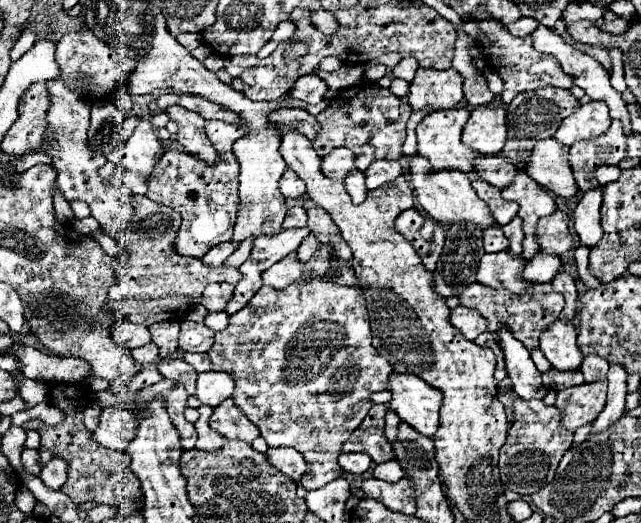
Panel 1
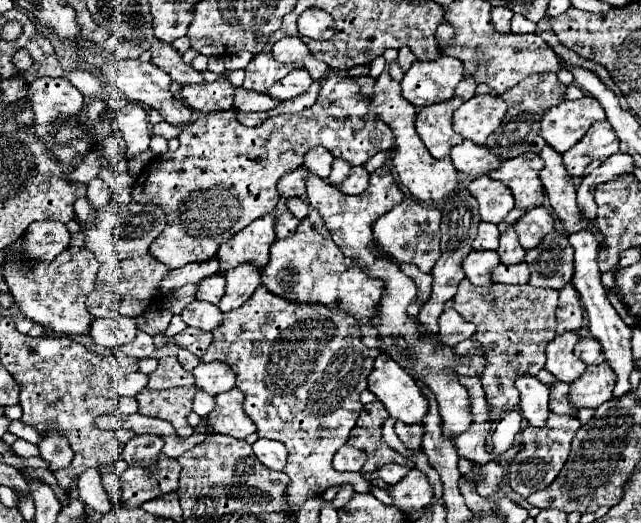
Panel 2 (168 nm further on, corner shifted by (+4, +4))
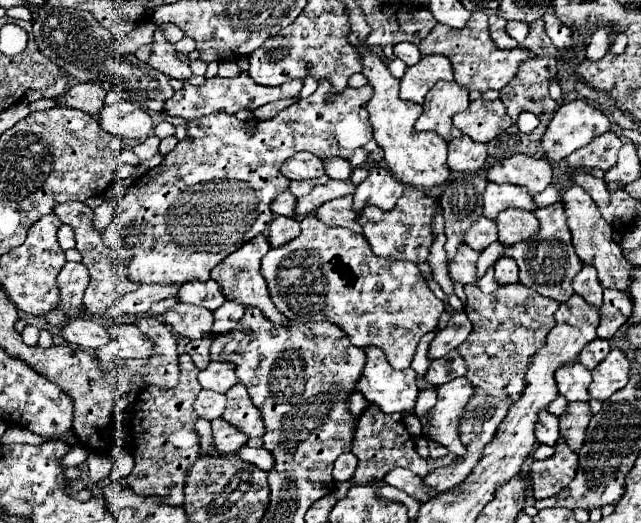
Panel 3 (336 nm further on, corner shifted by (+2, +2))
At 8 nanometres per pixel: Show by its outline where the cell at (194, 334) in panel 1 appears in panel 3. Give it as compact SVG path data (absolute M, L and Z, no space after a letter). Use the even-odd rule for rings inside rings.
M203 336L199 340L191 340L187 346L185 346L185 352L193 358L195 366L199 370L207 368L207 364L211 362L209 360L209 346L211 346L211 336Z

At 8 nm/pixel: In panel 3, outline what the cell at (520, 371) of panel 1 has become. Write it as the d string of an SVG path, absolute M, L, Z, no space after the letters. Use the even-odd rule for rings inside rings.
M541 412L535 434L537 434L539 444L555 446L557 440L559 440L559 420L553 414L549 414L549 412Z

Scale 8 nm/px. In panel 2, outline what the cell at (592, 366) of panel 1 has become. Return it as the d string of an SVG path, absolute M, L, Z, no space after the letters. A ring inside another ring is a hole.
M591 336L579 338L579 342L575 344L575 356L577 356L577 358L581 358L581 360L583 360L587 366L605 362L599 342L597 342L595 338L591 338Z

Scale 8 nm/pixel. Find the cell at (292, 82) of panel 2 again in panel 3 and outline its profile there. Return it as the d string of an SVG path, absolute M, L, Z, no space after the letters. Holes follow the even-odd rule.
M241 72L239 76L235 78L221 78L221 76L215 76L215 78L207 78L207 82L203 86L191 86L191 84L183 84L181 90L177 90L165 104L163 104L163 114L167 116L179 116L179 118L185 118L185 120L195 120L195 118L201 118L201 116L207 116L211 112L225 112L225 114L237 114L239 110L255 110L263 104L269 104L269 102L275 102L275 100L281 100L281 98L293 98L299 94L303 86L303 80L291 80L291 82L285 82L285 84L279 84L279 86L259 86L255 84L247 72Z

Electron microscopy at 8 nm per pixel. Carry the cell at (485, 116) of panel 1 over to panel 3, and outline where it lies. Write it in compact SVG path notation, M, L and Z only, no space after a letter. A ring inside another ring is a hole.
M475 100L467 110L453 116L455 128L475 142L489 142L509 126L513 126L501 100Z

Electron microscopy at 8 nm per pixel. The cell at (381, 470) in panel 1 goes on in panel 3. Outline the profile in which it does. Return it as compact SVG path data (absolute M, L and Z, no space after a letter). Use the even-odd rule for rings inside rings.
M395 468L395 470L391 470L385 476L385 482L389 486L395 486L397 490L407 492L409 496L413 496L419 502L427 502L427 500L431 500L431 498L437 496L437 492L431 492L431 488L427 488L423 484L423 478L419 478L417 474L413 474L407 468Z

